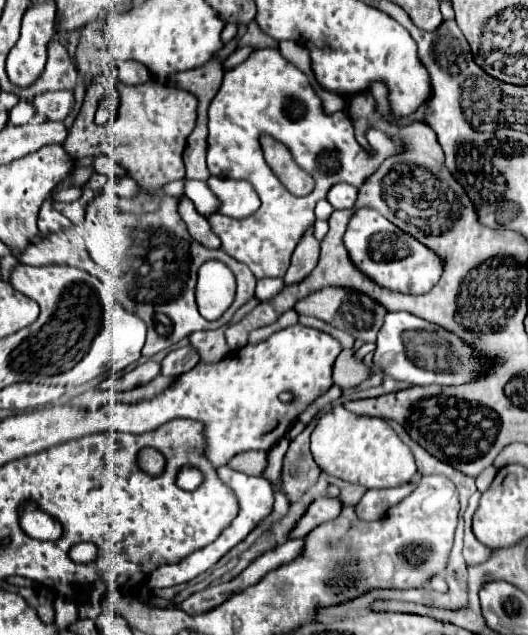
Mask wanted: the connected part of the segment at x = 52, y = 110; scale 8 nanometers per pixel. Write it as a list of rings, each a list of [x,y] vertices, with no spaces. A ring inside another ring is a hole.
[[[71,91],[45,93],[33,101],[37,111],[45,113],[51,121],[65,121],[65,117],[73,111],[73,103],[75,103],[75,97]]]

